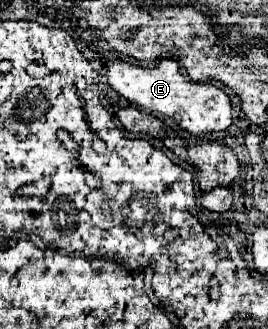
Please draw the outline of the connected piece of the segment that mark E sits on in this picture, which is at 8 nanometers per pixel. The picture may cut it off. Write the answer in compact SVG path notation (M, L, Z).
M115 60L109 64L109 86L121 94L125 100L143 106L149 112L169 116L177 120L179 128L191 136L201 136L207 132L221 132L231 126L231 100L229 96L213 86L201 82L189 82L179 74L175 60L161 60L155 68L139 68L135 64Z

